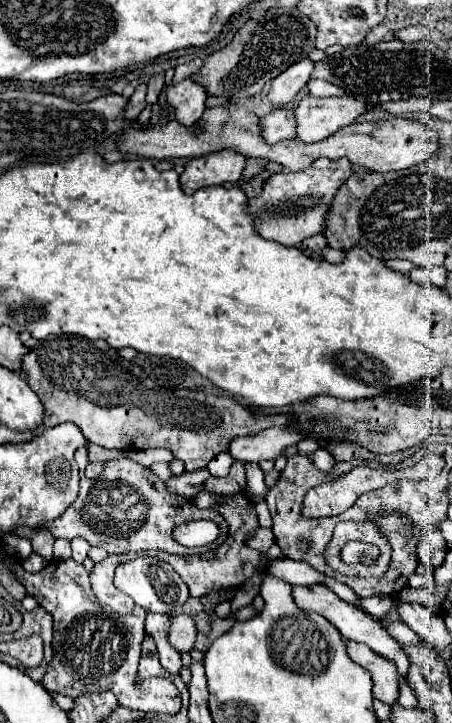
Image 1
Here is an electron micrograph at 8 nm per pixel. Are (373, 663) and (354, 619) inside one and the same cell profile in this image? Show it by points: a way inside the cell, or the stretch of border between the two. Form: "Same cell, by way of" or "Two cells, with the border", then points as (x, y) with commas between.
Two cells, with the border (344, 639), (367, 645), (378, 655), (385, 657), (388, 661), (392, 661), (401, 678)

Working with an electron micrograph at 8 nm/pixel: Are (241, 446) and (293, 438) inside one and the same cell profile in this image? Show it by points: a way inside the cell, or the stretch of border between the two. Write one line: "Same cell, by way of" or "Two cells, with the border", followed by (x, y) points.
Same cell, by way of (241, 445)

